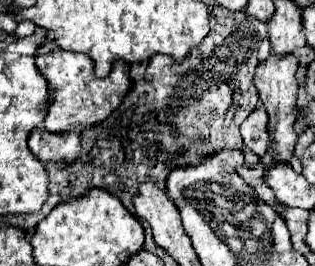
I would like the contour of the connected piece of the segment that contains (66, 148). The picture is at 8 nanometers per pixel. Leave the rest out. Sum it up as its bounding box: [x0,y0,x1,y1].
[29,130,81,162]

